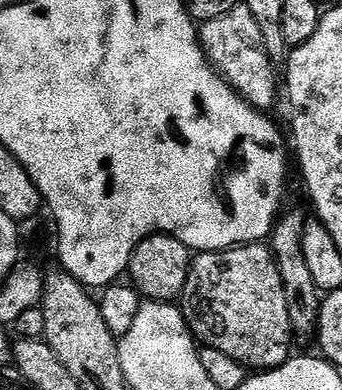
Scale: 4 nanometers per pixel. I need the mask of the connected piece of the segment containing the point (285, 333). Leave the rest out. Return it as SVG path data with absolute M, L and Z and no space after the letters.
M264 242L200 252L190 262L179 306L189 330L204 346L235 357L245 367L282 367L291 357L289 346L295 336L287 317L287 297L277 260Z

